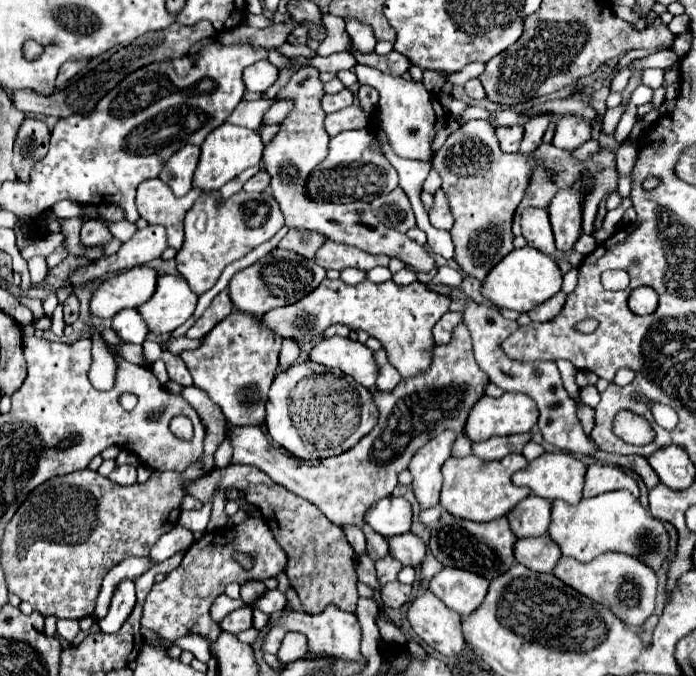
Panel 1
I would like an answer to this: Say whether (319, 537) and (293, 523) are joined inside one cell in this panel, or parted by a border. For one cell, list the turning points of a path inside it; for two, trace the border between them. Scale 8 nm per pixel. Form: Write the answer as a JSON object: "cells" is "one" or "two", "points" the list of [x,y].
{"cells":"one","points":[[306,529]]}

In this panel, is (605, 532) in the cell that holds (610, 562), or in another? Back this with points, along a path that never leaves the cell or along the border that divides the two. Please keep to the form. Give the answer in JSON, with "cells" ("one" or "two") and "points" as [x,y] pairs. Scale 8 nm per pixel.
{"cells":"two","points":[[562,556],[588,563],[595,557],[608,552],[624,553],[626,556],[631,556],[634,560],[641,561],[642,564],[650,567],[656,574]]}

